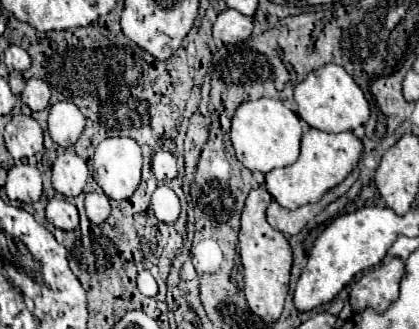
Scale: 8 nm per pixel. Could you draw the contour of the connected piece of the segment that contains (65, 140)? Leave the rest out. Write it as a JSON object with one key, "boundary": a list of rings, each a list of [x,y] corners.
{"boundary":[[[57,102],[49,108],[49,134],[55,144],[69,148],[85,130],[85,116],[71,102]]]}

